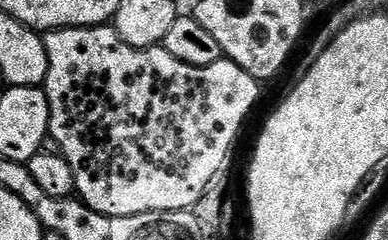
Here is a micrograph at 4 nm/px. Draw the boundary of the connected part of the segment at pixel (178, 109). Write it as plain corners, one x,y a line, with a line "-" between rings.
98,24
96,28
52,28
42,33
45,50
49,54
49,74
45,91
49,102
50,139
55,140
54,147
60,156
69,162
75,179
75,192
88,208
106,216
132,216
150,212
186,212
194,209
195,204
205,194
213,174
223,172
223,163
247,120
247,115
255,108
259,100
260,81
254,80
245,69
226,58
213,62
209,66
189,66
162,46
153,48
134,48
119,37
114,26

